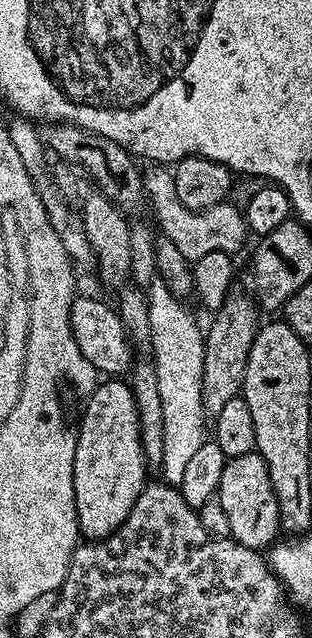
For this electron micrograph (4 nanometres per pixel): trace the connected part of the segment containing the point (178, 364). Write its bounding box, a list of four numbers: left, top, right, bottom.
[148,281,208,486]

